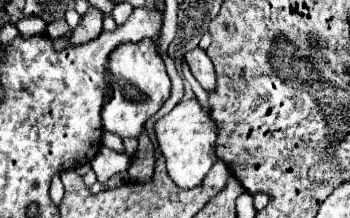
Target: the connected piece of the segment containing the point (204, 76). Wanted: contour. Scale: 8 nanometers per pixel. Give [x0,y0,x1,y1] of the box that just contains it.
[185,47,215,89]

